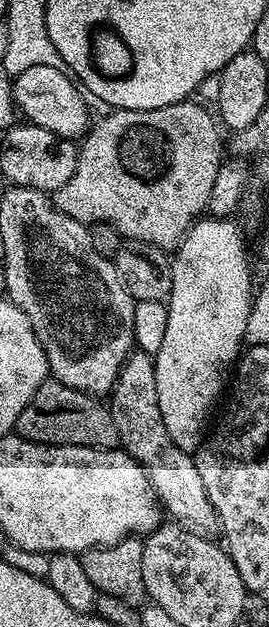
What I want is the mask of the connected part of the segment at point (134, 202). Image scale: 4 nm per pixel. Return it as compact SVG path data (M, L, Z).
M187 99L181 100L178 104L156 108L150 112L147 110L127 110L126 108L118 108L110 113L109 116L100 117L100 119L96 121L98 124L96 125L96 123L94 123L92 127L85 132L83 139L80 141L77 165L75 166L75 174L71 174L71 182L67 182L67 186L63 186L55 193L57 209L86 226L109 224L118 232L119 236L126 241L136 242L138 244L150 244L162 250L176 249L181 241L185 239L185 236L188 234L190 228L193 227L198 217L206 211L208 198L211 197L211 188L215 184L216 175L219 174L223 163L223 157L221 157L221 132L223 133L223 128L219 123L218 117L214 115L212 111L209 113L208 110L210 109L206 107L204 103Z

